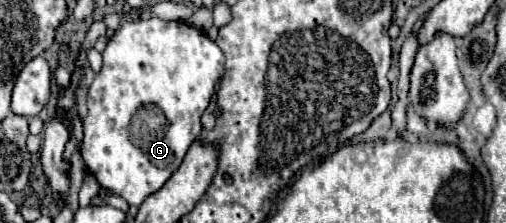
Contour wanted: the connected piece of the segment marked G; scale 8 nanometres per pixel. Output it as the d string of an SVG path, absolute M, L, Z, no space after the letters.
M127 19L119 29L117 33L109 39L105 51L103 51L103 67L101 71L95 75L91 87L89 87L89 93L87 93L87 107L89 107L89 113L87 113L87 119L83 123L83 129L85 129L85 137L83 137L83 159L85 159L85 165L89 169L91 175L95 175L95 179L101 183L103 189L109 189L111 193L115 195L121 195L123 199L127 199L129 205L135 205L139 207L149 195L157 193L165 183L167 179L179 169L187 149L191 147L191 143L201 135L201 115L203 111L209 107L209 101L215 93L215 87L223 75L223 67L225 67L225 55L223 51L217 47L215 41L211 41L203 31L195 29L195 27L187 27L185 23L179 23L179 21L163 21L163 19L149 19L149 21L141 21L141 19Z

